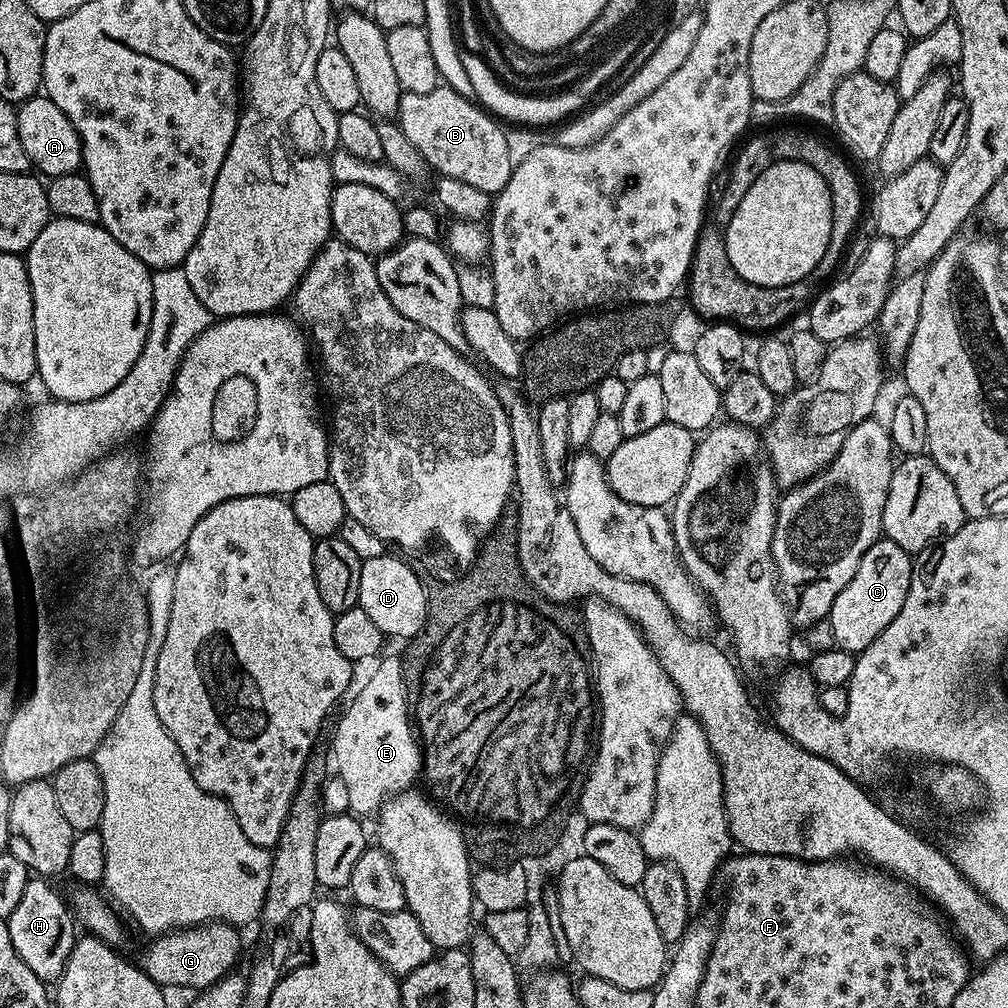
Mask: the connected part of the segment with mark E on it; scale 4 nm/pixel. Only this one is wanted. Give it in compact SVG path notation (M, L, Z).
M392 656L386 658L383 657L379 663L380 666L371 674L370 678L365 682L364 686L361 688L360 692L355 696L354 700L351 702L346 715L344 715L334 734L334 740L332 742L332 754L334 756L334 762L336 768L334 768L335 773L344 780L349 793L350 809L351 813L358 815L359 817L365 818L372 814L372 816L377 815L379 811L383 808L386 800L391 800L393 797L399 793L407 791L413 784L411 784L416 778L419 779L421 772L423 771L423 751L419 741L417 740L412 720L410 717L410 702L406 700L406 692L408 693L407 685L404 681L404 667L403 661L397 657Z

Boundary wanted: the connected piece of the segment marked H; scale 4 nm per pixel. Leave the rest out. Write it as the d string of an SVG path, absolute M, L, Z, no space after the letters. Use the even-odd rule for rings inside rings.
M44 878L29 879L26 890L22 890L22 898L18 898L18 906L14 906L14 910L6 919L10 942L14 942L18 958L22 958L22 962L26 962L26 966L30 966L30 970L34 970L40 980L55 982L59 980L70 958L70 950L77 942L78 928L70 915L66 900L48 884L51 883Z

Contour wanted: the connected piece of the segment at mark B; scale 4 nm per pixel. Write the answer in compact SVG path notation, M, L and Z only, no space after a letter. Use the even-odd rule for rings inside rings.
M447 86L430 90L430 94L422 97L424 112L416 104L419 103L414 102L413 97L401 95L398 120L401 125L407 126L406 131L412 137L414 147L418 154L422 154L429 169L440 176L458 178L489 194L501 192L506 182L510 182L514 167L506 150L505 129L479 104L462 98L462 94ZM411 120L416 124L409 126ZM423 132L424 140L420 137Z

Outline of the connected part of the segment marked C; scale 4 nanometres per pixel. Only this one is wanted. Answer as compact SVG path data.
M881 538L858 562L858 570L854 570L854 578L846 582L846 590L834 598L834 606L828 612L830 626L834 626L834 638L837 648L845 648L847 652L859 654L898 618L898 610L906 602L906 594L910 590L913 557L902 546L893 540Z

